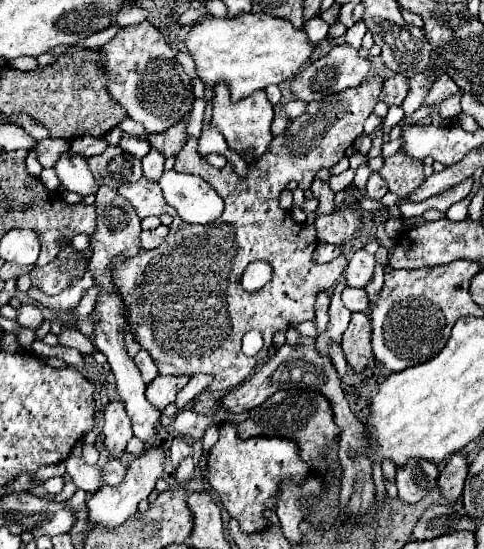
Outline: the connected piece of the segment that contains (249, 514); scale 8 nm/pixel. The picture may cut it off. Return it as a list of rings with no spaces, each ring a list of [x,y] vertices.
[[[233,424],[219,426],[219,440],[209,452],[209,484],[219,496],[219,504],[229,512],[231,518],[239,520],[243,532],[255,532],[265,526],[263,510],[275,508],[277,486],[283,478],[291,476],[301,480],[311,470],[301,462],[297,446],[287,438],[249,438],[239,440]]]

